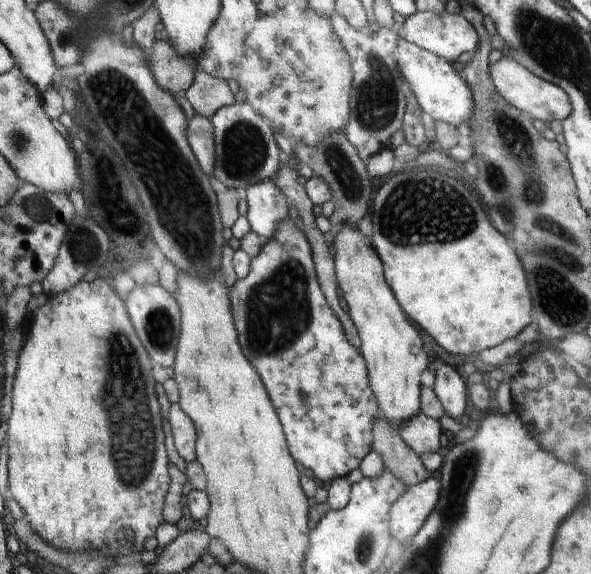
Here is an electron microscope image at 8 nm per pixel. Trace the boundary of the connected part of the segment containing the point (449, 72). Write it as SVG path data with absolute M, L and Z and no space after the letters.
M398 37L394 55L396 63L399 65L401 74L405 77L409 89L414 93L416 103L420 109L434 119L459 127L459 125L470 125L472 115L475 113L475 99L471 88L459 72L440 56L432 55L431 51L418 47L406 39Z

